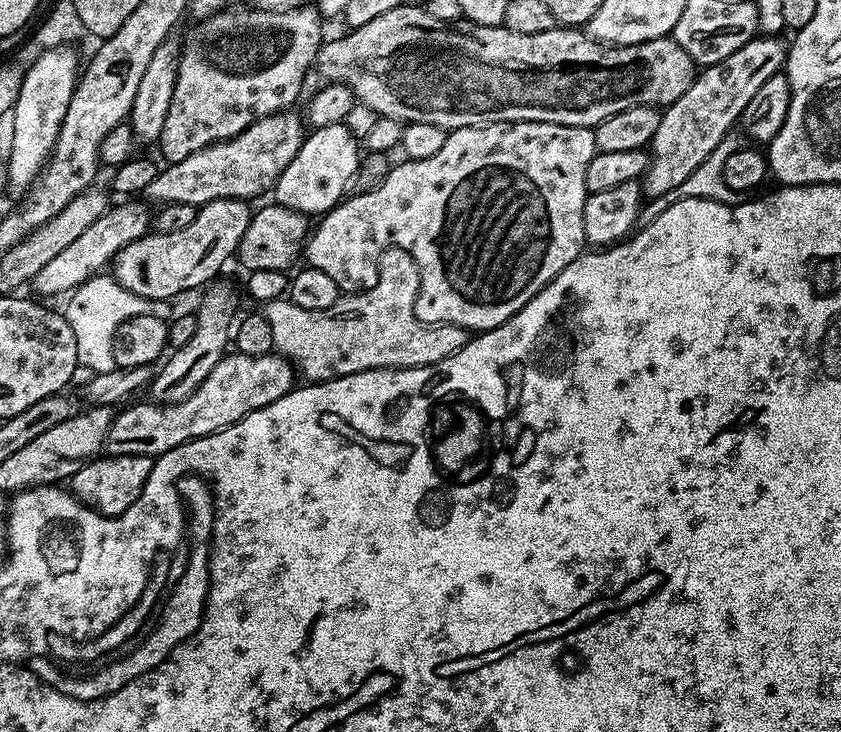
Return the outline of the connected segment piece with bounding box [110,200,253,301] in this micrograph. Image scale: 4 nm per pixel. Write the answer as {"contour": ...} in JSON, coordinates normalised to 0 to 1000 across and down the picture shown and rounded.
{"contour":[[[251,273],[234,288],[233,301],[226,303],[221,314],[181,314],[169,327],[155,331],[155,336],[150,336],[138,348],[131,366],[132,376],[146,393],[175,410],[203,411],[205,404],[212,403],[213,399],[224,399],[227,393],[241,395],[265,373],[262,370],[265,369],[266,359],[279,351],[281,337],[288,331],[288,320],[293,320],[293,309],[300,291],[301,286],[294,273]]]}

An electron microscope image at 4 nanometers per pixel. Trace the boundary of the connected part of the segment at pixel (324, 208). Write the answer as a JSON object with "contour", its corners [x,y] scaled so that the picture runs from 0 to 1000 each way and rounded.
{"contour":[[[410,169],[371,175],[363,184],[354,210],[350,210],[350,221],[345,221],[345,227],[340,227],[340,232],[335,232],[328,246],[327,277],[363,292],[391,290],[410,272],[415,261],[413,257],[422,247],[429,212],[429,193],[423,191],[421,183],[416,183]]]}

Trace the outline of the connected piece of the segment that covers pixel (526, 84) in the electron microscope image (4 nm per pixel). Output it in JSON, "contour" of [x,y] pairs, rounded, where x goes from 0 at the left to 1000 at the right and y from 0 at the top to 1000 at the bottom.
{"contour":[[[477,3],[468,8],[468,14],[459,14],[459,19],[449,19],[441,30],[435,30],[435,36],[410,42],[410,49],[404,49],[401,55],[382,59],[380,72],[376,75],[376,87],[380,98],[386,105],[386,111],[396,115],[410,115],[419,123],[420,133],[427,141],[440,145],[448,158],[471,163],[482,171],[490,168],[511,168],[515,172],[523,172],[532,178],[540,175],[562,175],[570,169],[603,169],[611,164],[634,164],[635,167],[659,167],[668,172],[687,172],[688,175],[707,176],[721,161],[730,156],[740,156],[740,150],[753,148],[754,145],[773,145],[785,148],[799,142],[828,111],[830,102],[830,89],[823,83],[820,74],[806,63],[801,52],[788,49],[778,52],[773,57],[762,60],[715,60],[704,53],[698,42],[685,36],[662,36],[649,41],[649,46],[611,46],[605,38],[598,36],[568,36],[556,33],[539,36],[530,30],[521,30],[521,25],[511,25],[511,19],[503,8],[495,11],[485,3]]]}

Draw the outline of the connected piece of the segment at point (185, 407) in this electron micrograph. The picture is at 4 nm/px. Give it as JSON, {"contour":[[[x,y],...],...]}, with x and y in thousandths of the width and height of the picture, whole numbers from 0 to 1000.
{"contour":[[[287,481],[269,484],[259,500],[245,511],[240,527],[235,527],[226,544],[210,552],[157,549],[144,556],[144,563],[133,570],[126,602],[127,622],[191,623],[194,617],[207,615],[238,596],[249,596],[275,579],[282,579],[293,566],[312,555],[321,555],[321,549],[331,549],[331,544],[347,534],[353,519],[354,510],[347,493],[335,485],[294,486]]]}

